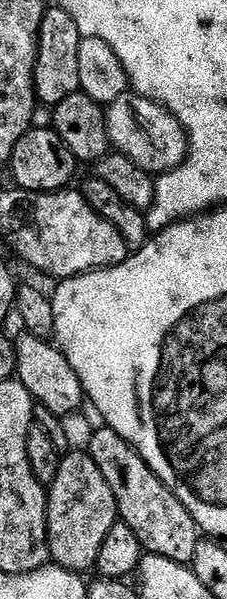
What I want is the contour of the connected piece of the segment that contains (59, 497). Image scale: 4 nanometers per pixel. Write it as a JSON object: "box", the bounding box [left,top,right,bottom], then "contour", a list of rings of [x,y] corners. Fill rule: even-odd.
{"box":[47,451,119,574],"contour":[[[90,451],[70,452],[66,453],[67,459],[60,462],[55,472],[55,481],[49,484],[47,493],[47,527],[52,537],[59,536],[59,548],[51,548],[51,560],[66,572],[87,574],[90,568],[92,570],[96,567],[102,544],[119,520],[119,507],[109,482],[105,480],[105,474],[101,474]]]}

